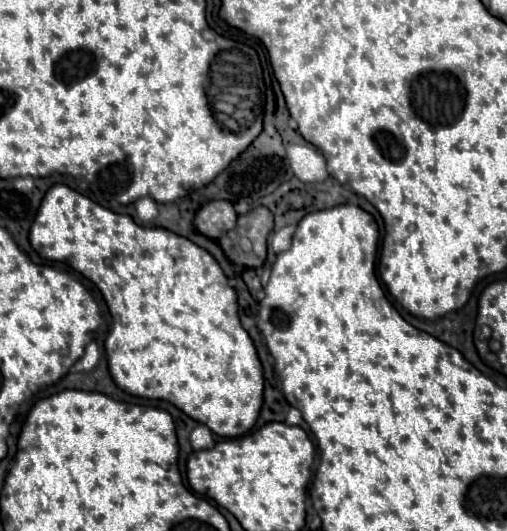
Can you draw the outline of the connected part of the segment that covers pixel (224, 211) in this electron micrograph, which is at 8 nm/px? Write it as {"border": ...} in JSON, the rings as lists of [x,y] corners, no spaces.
{"border":[[[210,201],[196,213],[194,225],[202,235],[210,239],[218,239],[226,231],[234,229],[236,217],[238,215],[230,201]]]}

